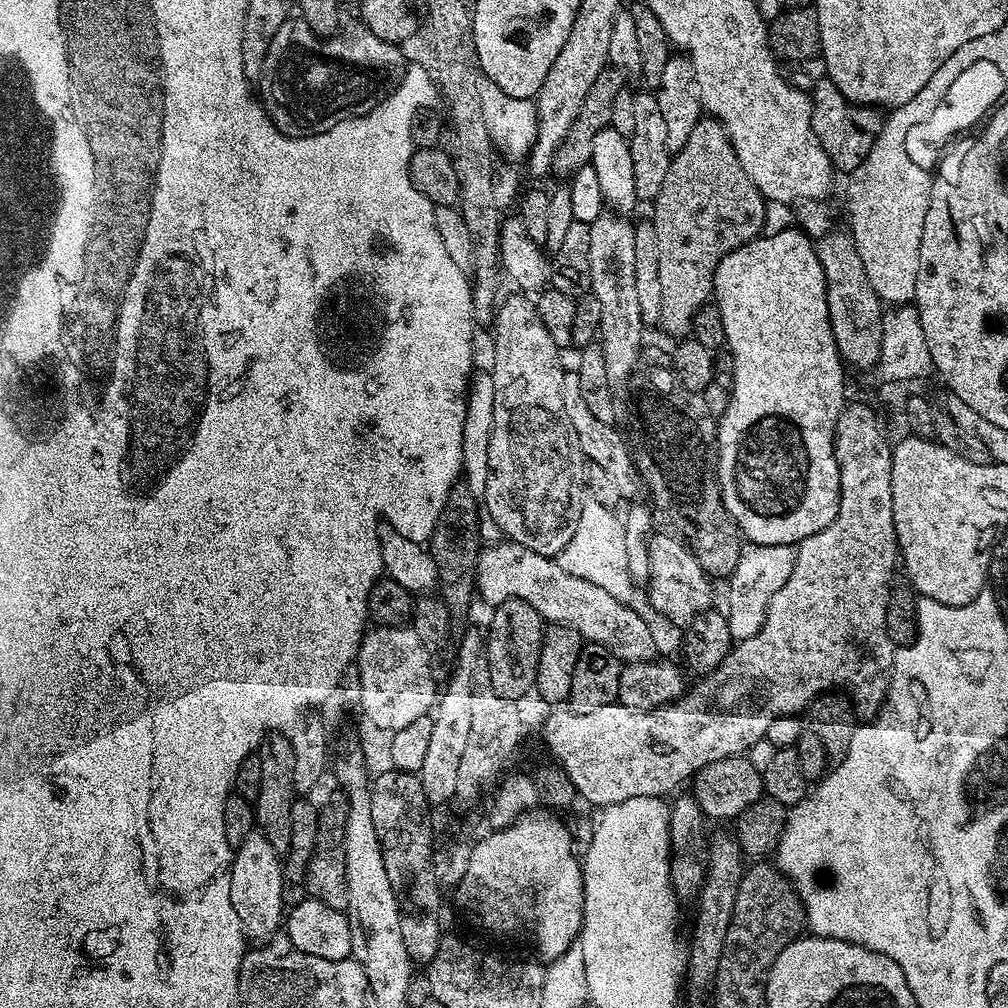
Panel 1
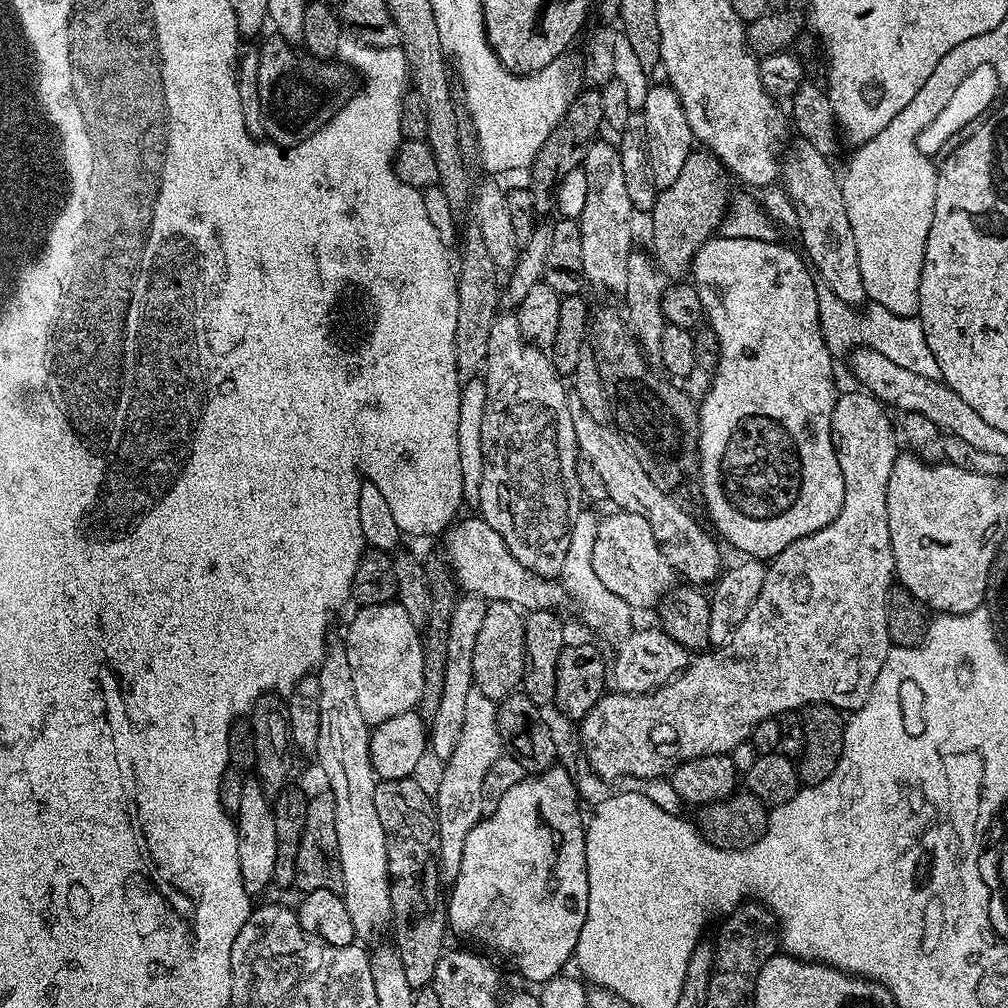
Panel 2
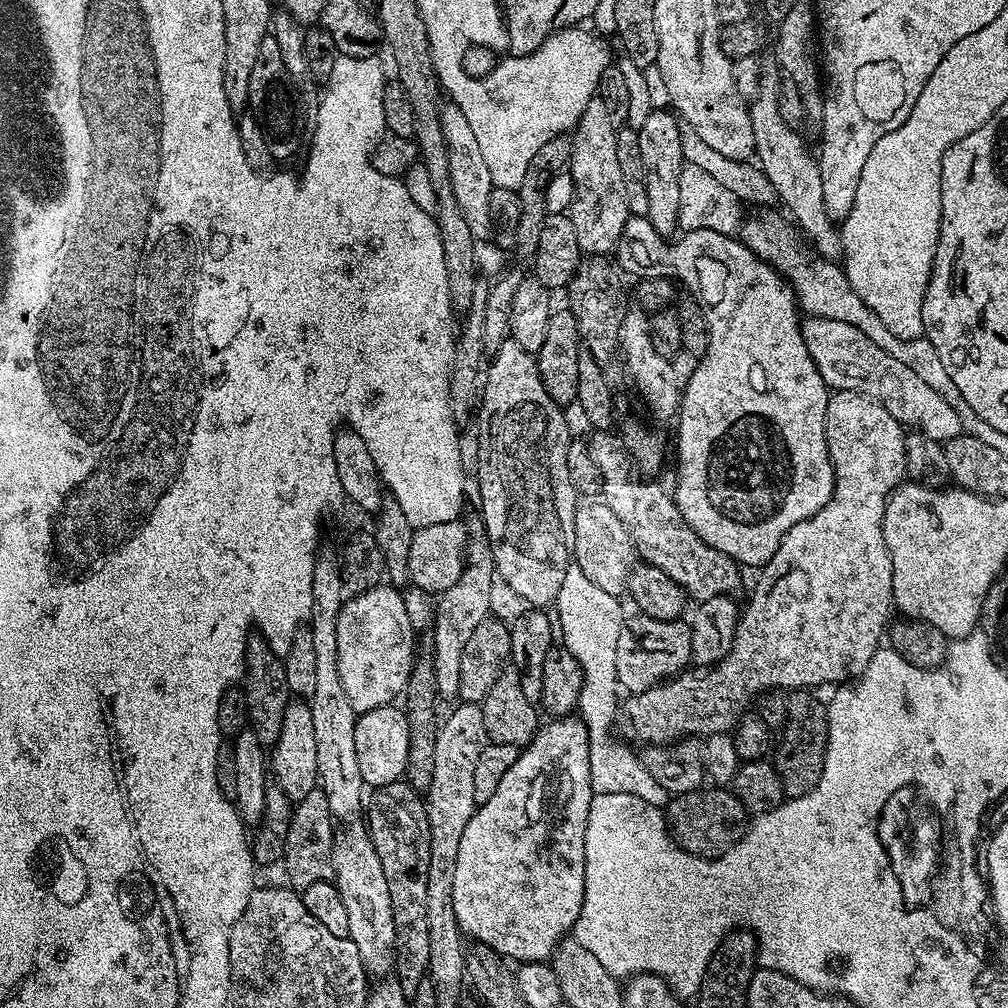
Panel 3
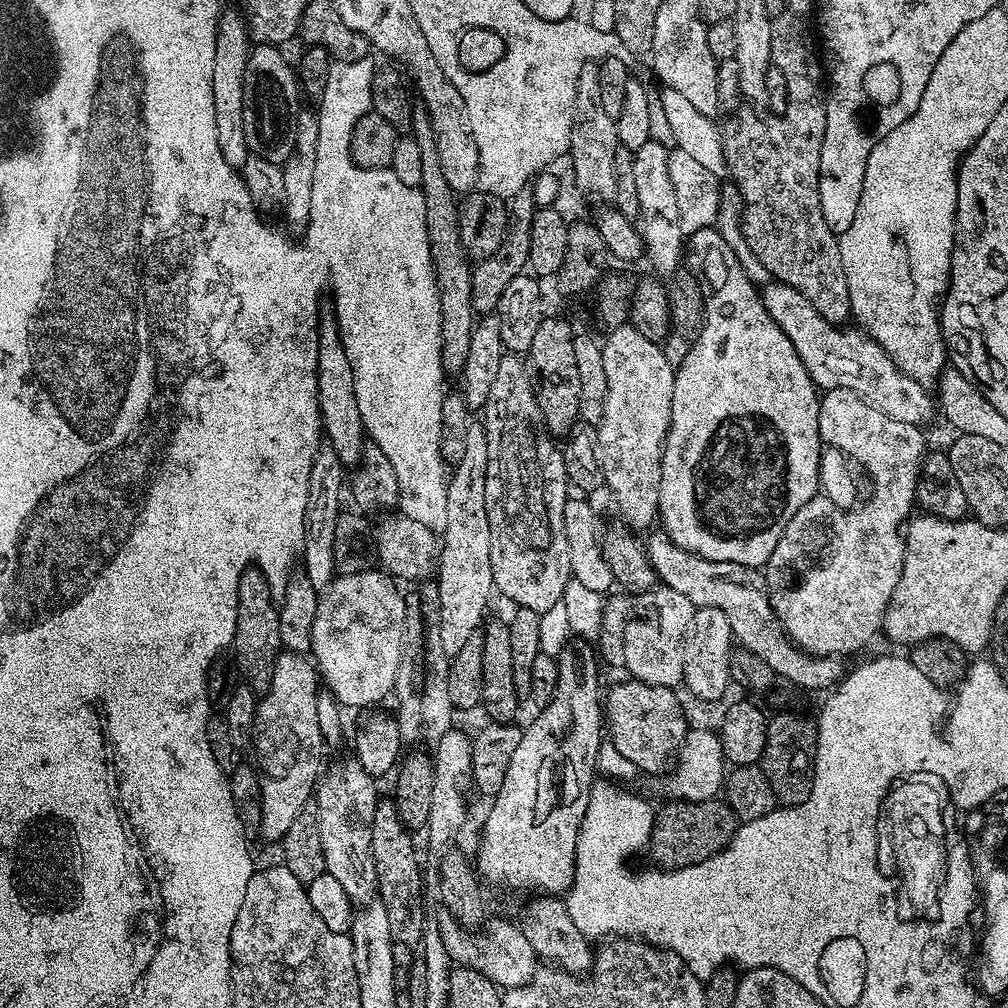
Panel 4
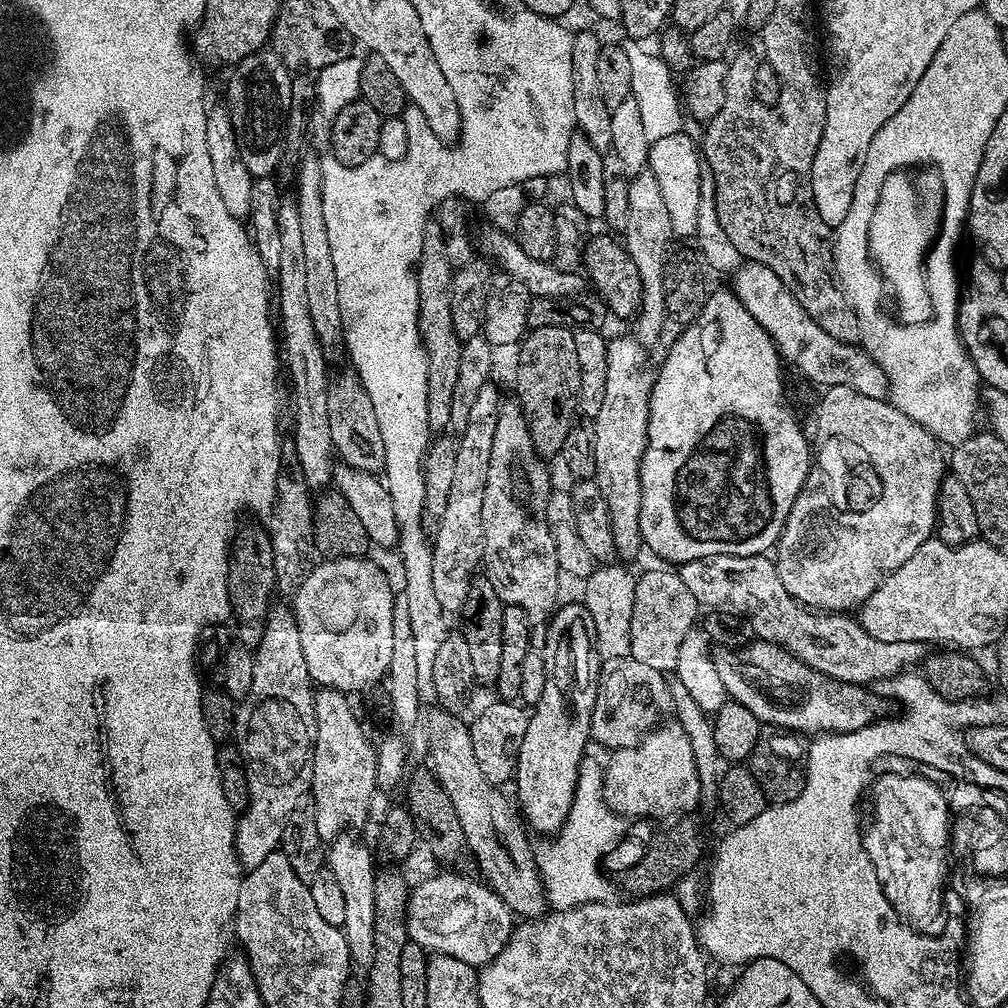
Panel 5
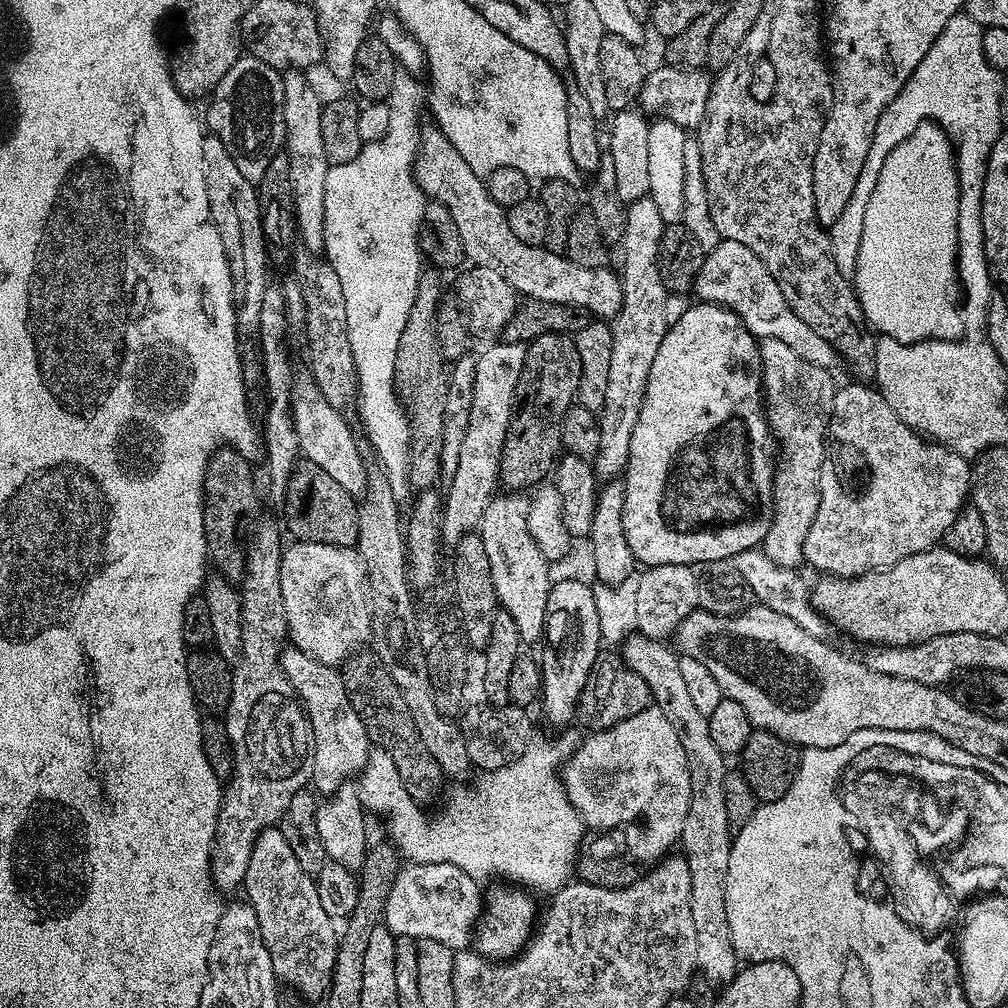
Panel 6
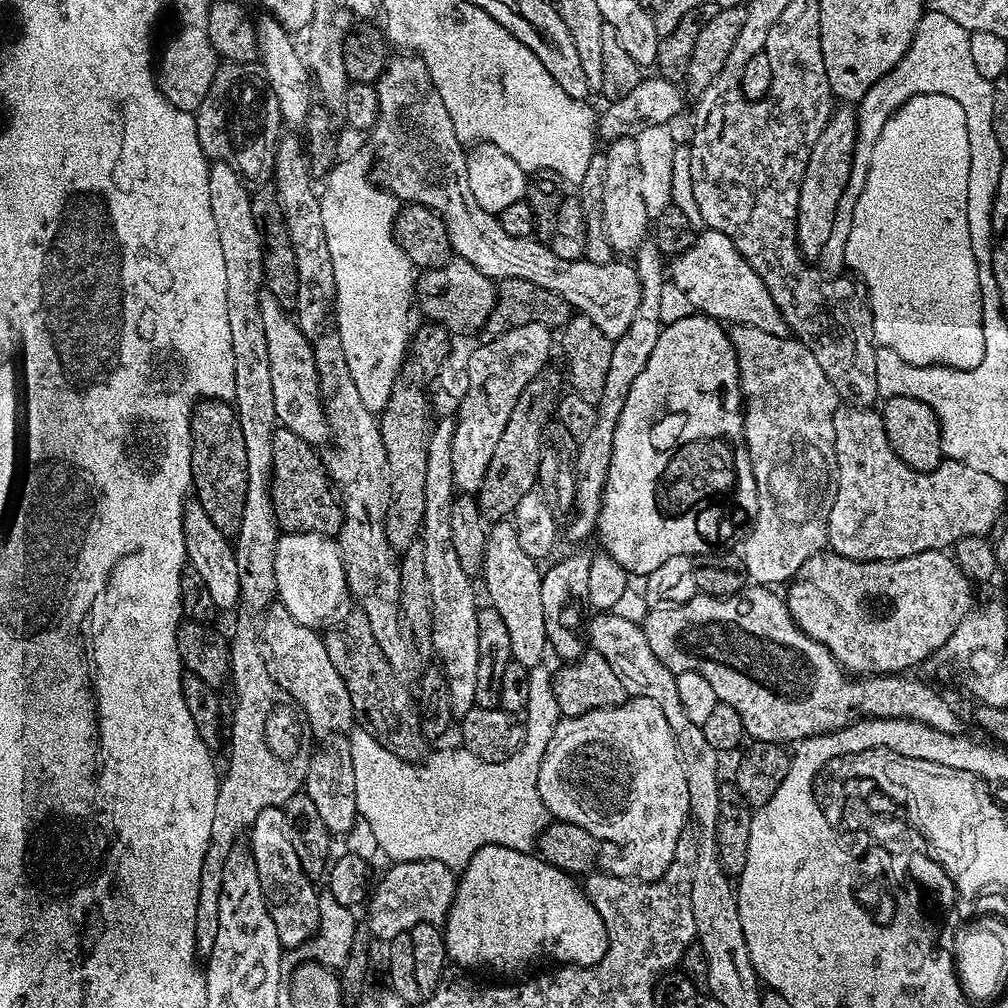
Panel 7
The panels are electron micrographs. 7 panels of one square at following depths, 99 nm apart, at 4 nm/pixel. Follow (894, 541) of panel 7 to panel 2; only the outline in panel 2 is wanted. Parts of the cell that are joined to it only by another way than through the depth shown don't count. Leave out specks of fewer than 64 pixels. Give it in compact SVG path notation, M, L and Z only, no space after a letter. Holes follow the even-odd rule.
M863 390L855 391L841 391L837 395L832 415L832 442L836 446L836 457L842 466L842 478L844 479L844 501L838 518L834 518L834 522L822 526L814 534L810 534L806 538L798 538L798 542L786 546L786 550L782 550L782 554L772 557L764 574L762 590L758 594L758 598L754 598L754 606L750 606L750 614L746 614L742 626L738 626L738 630L734 630L728 644L697 655L679 676L673 676L667 684L660 685L652 692L609 691L596 703L594 710L590 710L590 714L586 714L583 720L579 721L580 740L584 743L584 756L588 759L587 767L595 772L601 780L615 782L616 779L619 781L626 776L633 776L639 780L664 778L671 773L672 769L687 760L730 754L740 744L749 743L752 729L758 722L780 717L784 712L803 710L807 704L832 704L845 713L851 714L857 712L867 702L874 682L886 662L886 654L889 648L893 647L886 626L886 602L888 593L894 587L896 567L894 566L890 526L886 514L886 490L898 455L898 449L896 449L896 444L898 448L898 432L894 427L894 420L884 413L887 412L885 405L881 404L875 396Z

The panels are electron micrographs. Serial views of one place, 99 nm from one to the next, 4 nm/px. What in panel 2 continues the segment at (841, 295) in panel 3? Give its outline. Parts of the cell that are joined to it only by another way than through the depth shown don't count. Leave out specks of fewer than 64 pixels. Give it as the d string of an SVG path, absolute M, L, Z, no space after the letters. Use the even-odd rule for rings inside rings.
M825 288L819 289L818 294L819 325L822 326L827 349L834 358L844 355L847 357L858 347L872 348L896 366L905 367L906 370L911 370L924 378L941 380L938 360L934 358L930 346L927 345L925 331L922 330L917 317L896 315L886 307L874 303L869 303L863 310L859 310L842 302L836 294Z

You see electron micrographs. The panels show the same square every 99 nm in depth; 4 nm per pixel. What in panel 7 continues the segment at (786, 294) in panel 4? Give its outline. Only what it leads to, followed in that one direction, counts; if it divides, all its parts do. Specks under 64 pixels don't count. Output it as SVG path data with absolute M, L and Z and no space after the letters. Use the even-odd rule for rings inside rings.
M704 230L700 233L693 239L690 247L679 253L673 259L676 261L673 264L671 261L670 264L670 280L690 298L695 311L732 326L745 324L766 330L766 334L788 336L788 327L778 306L774 306L774 298L770 298L770 290L762 282L762 278L754 274L746 258L738 254L734 242L721 232Z

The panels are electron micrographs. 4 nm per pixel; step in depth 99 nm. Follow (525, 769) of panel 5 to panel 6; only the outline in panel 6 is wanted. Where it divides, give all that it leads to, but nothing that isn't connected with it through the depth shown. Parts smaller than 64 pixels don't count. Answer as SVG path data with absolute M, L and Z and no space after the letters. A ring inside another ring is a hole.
M557 579L553 583L546 602L544 636L548 640L548 649L542 655L544 716L552 724L568 724L577 715L580 695L602 652L598 610L590 606L589 585L580 580Z

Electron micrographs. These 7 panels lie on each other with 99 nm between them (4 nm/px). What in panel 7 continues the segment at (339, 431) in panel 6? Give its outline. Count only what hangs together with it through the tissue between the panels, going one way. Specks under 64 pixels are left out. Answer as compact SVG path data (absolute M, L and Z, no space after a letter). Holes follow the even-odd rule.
M265 286L259 292L259 321L266 335L274 410L279 425L298 434L307 444L327 445L331 439L331 432L325 416L323 396L320 393L320 375L317 372L311 339L302 334L295 319Z

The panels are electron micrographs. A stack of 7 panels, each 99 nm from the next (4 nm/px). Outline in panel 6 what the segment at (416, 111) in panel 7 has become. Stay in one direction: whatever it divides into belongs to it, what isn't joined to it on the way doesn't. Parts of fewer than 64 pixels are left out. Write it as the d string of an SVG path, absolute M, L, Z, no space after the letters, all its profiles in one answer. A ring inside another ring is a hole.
M439 127L423 129L420 132L420 151L414 165L416 181L425 197L431 198L435 203L446 206L450 210L450 218L454 218L454 226L458 226L458 234L462 238L465 257L477 268L489 268L497 274L502 274L510 286L514 286L521 297L530 300L545 300L555 304L569 304L582 306L596 318L615 318L622 306L622 286L619 275L611 267L587 268L578 266L568 260L567 255L551 252L543 246L526 246L514 238L508 225L508 213L501 204L493 200L491 192L486 187L485 181L470 166L466 166L466 158L454 150L450 138L440 131Z

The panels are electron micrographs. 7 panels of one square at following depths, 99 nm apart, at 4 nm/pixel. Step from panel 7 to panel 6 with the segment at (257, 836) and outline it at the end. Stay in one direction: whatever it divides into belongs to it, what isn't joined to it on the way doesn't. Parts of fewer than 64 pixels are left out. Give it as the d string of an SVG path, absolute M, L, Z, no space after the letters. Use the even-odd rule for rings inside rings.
M280 827L264 828L254 842L250 866L246 866L242 892L248 895L245 896L246 903L252 907L254 914L258 914L258 930L262 930L262 942L266 942L266 950L270 950L270 962L274 966L277 981L281 985L289 984L294 991L301 992L304 996L323 997L328 991L328 983L332 981L334 958L340 949L338 924L330 914L326 914L326 910L322 910L315 879L306 874L306 870L302 870Z

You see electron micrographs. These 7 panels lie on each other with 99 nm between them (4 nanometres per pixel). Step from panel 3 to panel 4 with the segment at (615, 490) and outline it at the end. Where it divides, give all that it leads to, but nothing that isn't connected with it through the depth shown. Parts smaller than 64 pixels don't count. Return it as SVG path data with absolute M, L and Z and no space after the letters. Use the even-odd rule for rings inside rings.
M663 530L647 533L646 551L659 583L665 588L686 594L697 608L722 610L730 621L735 643L758 654L781 681L789 680L800 688L833 687L845 675L845 661L834 656L809 656L803 648L796 647L784 631L784 625L772 612L772 602L765 591L766 581L757 569L734 562L714 562L693 552L682 550Z

